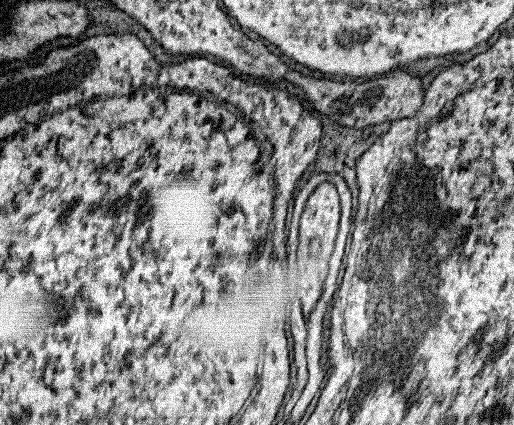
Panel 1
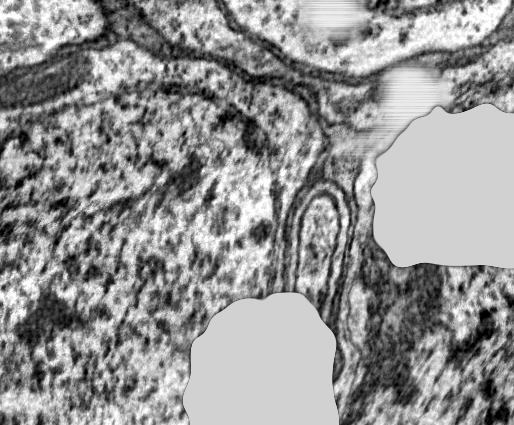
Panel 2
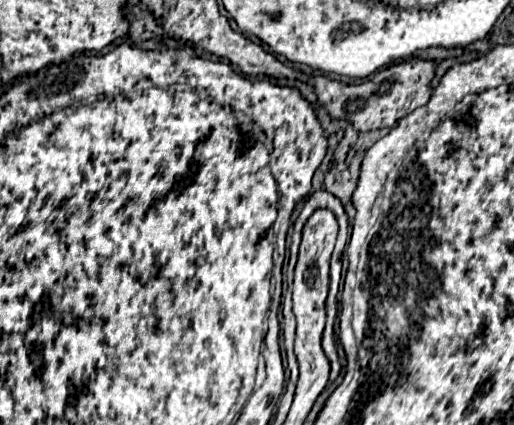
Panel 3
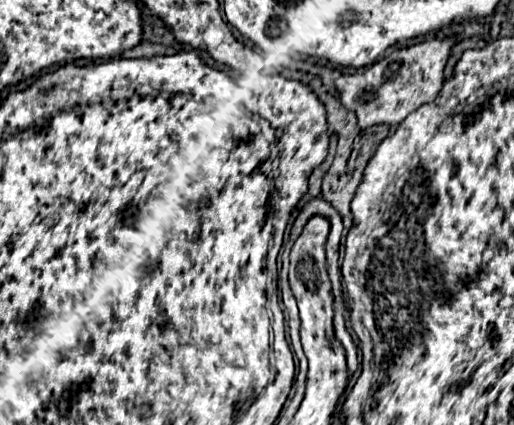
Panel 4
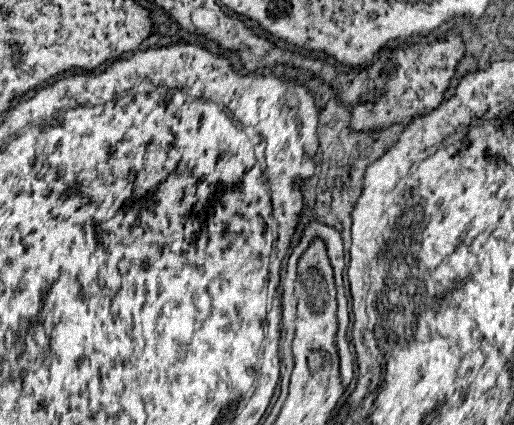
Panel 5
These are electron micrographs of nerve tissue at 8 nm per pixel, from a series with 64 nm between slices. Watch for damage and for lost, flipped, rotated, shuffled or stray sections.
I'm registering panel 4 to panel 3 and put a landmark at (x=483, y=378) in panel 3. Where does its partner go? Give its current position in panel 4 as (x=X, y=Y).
(x=490, y=369)

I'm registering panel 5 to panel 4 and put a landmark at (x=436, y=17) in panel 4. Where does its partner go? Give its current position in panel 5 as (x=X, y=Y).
(x=430, y=31)

